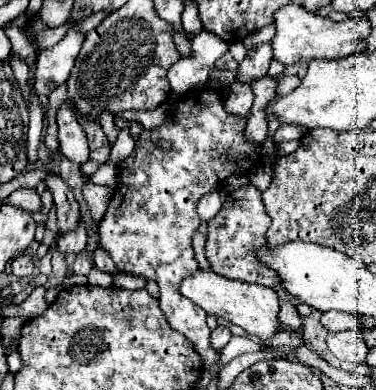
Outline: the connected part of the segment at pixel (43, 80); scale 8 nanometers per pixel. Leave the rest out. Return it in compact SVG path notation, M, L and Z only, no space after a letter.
M70 27L60 43L50 49L38 53L38 67L36 67L36 93L50 95L58 85L62 85L74 67L74 61L82 49L84 33Z

